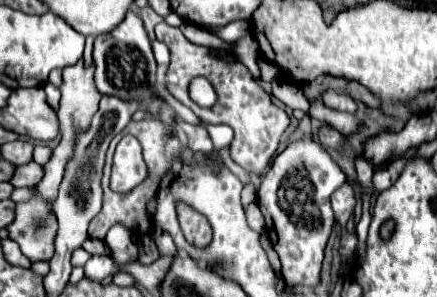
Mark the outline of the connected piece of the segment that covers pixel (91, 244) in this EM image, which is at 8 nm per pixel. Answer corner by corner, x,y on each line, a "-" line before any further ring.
88,238
88,240
84,242
84,246
82,246
82,248
86,248
86,252
90,252
92,256
94,256
94,254
106,254
106,256
110,256
110,254
112,254
112,250
108,248
108,244
106,244
106,242
92,240
92,238

